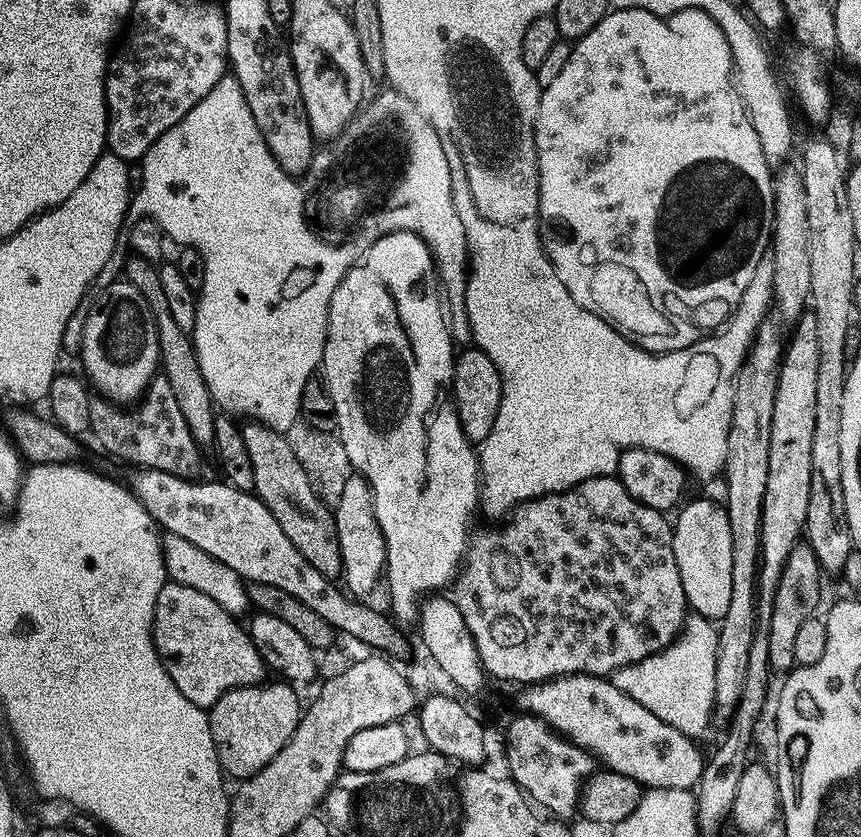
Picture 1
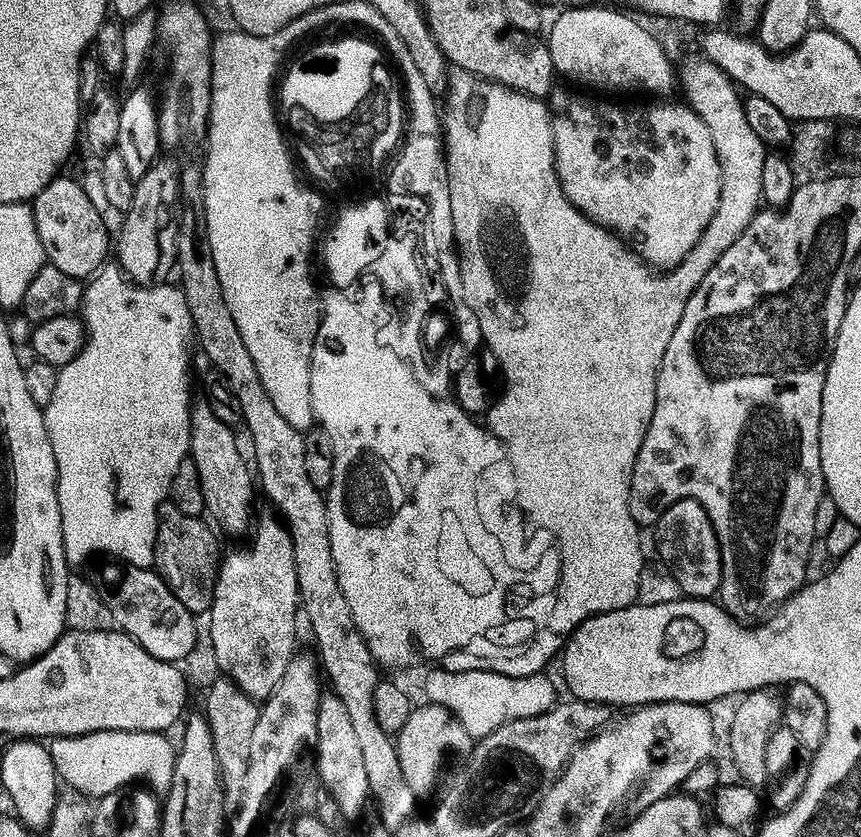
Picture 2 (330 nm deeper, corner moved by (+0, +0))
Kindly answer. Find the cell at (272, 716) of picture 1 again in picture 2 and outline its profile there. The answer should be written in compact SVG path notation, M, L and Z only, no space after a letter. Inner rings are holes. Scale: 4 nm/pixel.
M275 515L272 516L264 516L261 520L259 517L249 548L244 548L241 552L232 552L229 556L227 553L221 559L212 589L212 622L207 625L213 636L221 673L227 679L233 680L249 698L257 702L268 700L280 689L282 678L286 678L286 670L297 655L296 616L298 620L298 609L301 607L298 570L294 562L294 542L287 527Z

